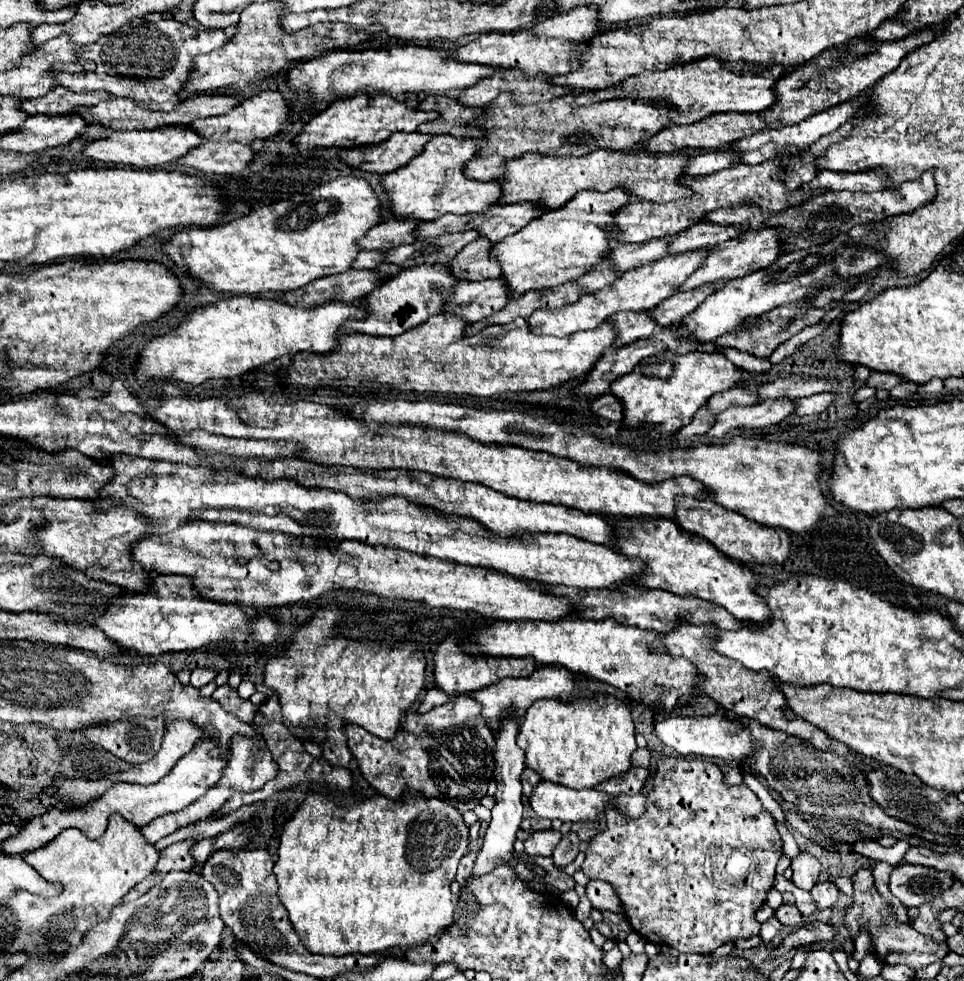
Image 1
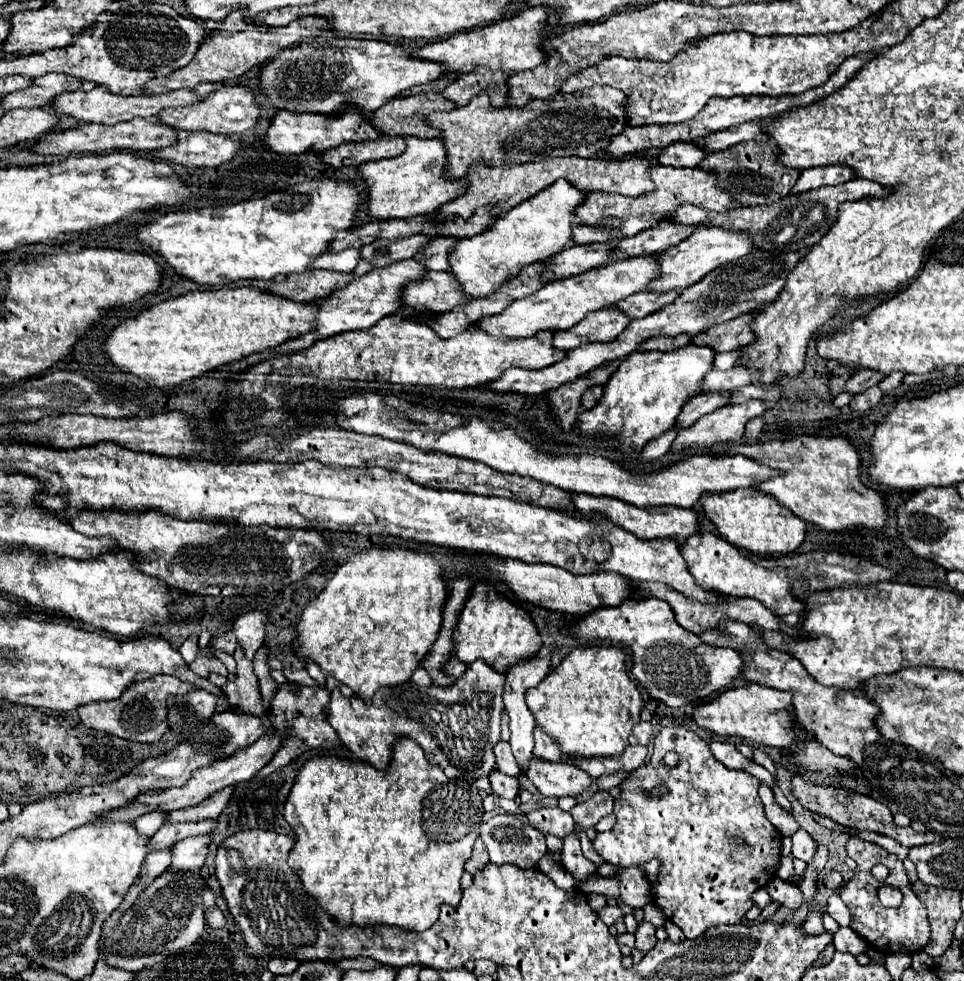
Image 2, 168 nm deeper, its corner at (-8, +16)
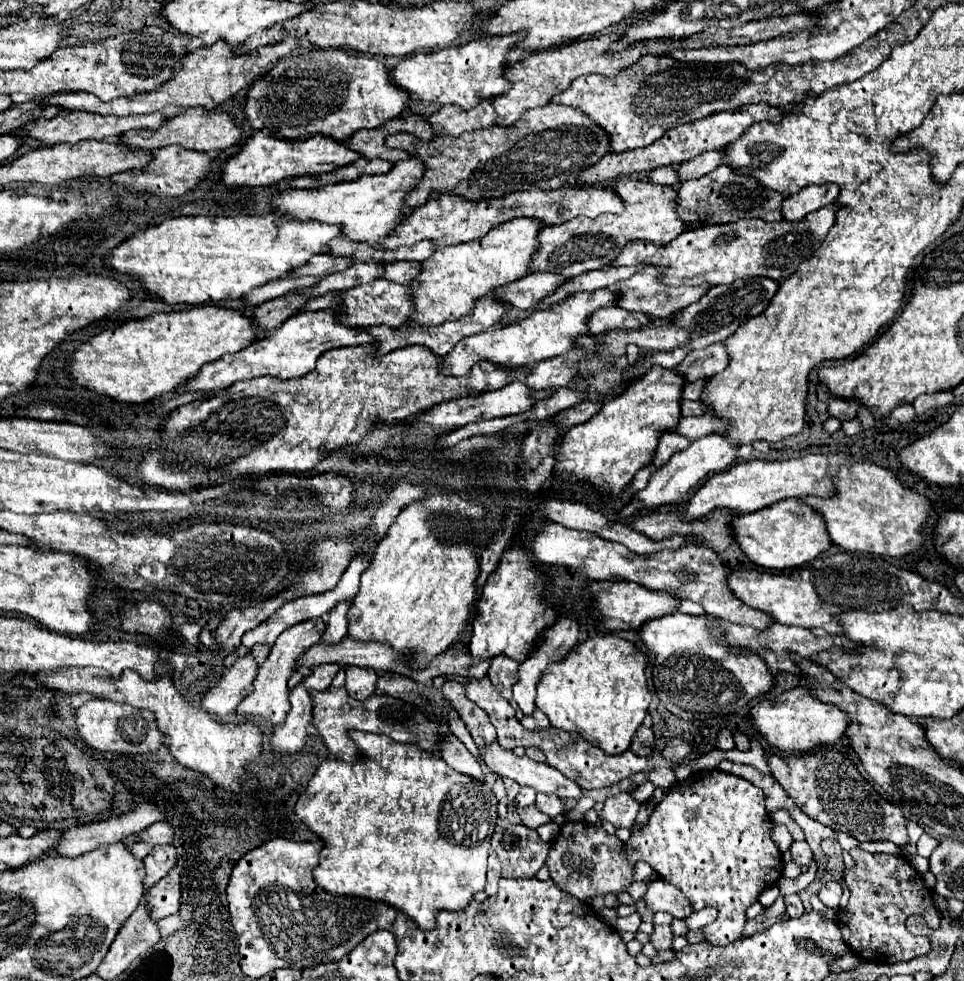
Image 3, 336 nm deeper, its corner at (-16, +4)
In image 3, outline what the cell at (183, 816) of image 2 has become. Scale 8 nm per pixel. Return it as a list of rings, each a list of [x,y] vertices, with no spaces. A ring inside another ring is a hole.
[[[156,822],[152,828],[146,828],[140,836],[132,836],[132,840],[126,840],[124,844],[134,844],[136,840],[150,840],[150,844],[170,844],[174,840],[174,826],[168,822]]]

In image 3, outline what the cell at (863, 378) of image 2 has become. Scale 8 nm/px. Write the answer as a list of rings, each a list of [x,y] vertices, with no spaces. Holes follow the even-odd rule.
[[[832,398],[830,404],[828,404],[830,416],[840,418],[840,420],[856,418],[856,414],[858,414],[860,408],[862,408],[860,402],[856,402],[856,400],[844,400],[844,398]]]

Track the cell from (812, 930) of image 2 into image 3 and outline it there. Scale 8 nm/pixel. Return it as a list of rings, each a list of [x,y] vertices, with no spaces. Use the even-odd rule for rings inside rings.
[[[828,882],[822,886],[818,898],[822,900],[824,906],[828,908],[836,908],[838,902],[840,902],[840,896],[842,896],[842,886],[838,882]]]

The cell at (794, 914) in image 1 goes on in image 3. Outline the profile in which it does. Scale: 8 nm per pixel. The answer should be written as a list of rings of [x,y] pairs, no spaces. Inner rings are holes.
[[[798,894],[786,896],[786,898],[784,898],[784,904],[786,904],[786,914],[788,914],[790,918],[798,918],[798,916],[804,914],[804,906],[802,906]]]

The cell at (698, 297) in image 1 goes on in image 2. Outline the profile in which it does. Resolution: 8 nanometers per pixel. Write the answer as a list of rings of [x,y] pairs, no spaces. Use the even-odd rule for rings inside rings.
[[[676,290],[666,292],[666,294],[656,294],[656,292],[636,292],[624,300],[620,300],[620,304],[614,304],[614,308],[620,308],[620,312],[624,312],[624,316],[628,318],[644,318],[652,312],[656,312],[658,308],[662,308],[664,304],[672,302],[678,296]]]

